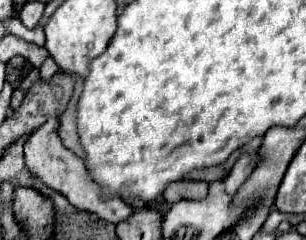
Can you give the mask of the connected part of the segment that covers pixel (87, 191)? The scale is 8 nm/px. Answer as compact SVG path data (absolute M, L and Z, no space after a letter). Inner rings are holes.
M55 118L47 120L43 126L39 126L29 136L29 140L25 142L25 164L27 164L27 168L31 168L31 172L37 174L37 178L43 180L49 188L61 192L79 210L95 212L95 214L99 214L99 218L103 218L107 222L113 222L113 224L125 220L131 214L131 206L123 204L123 200L119 196L111 196L107 200L101 198L103 190L89 178L83 160L79 156L75 156L69 148L63 146L63 142L61 142L55 126L57 126Z

